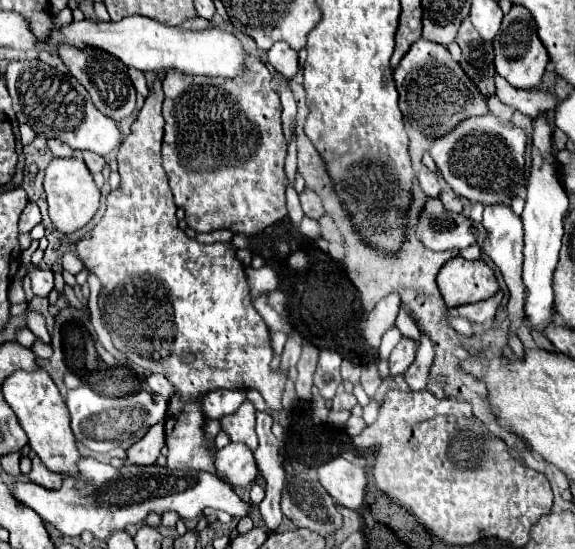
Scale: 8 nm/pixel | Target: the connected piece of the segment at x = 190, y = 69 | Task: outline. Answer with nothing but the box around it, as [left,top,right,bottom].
[52,16,250,78]

